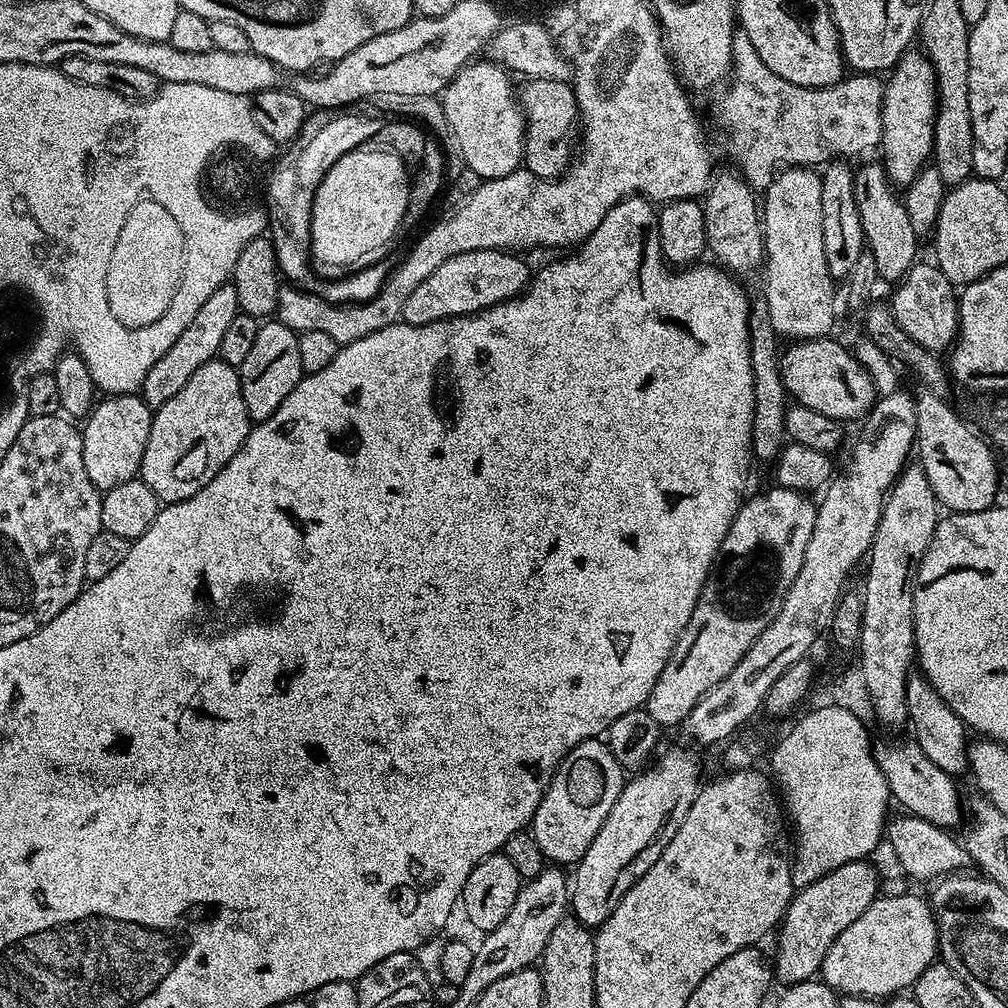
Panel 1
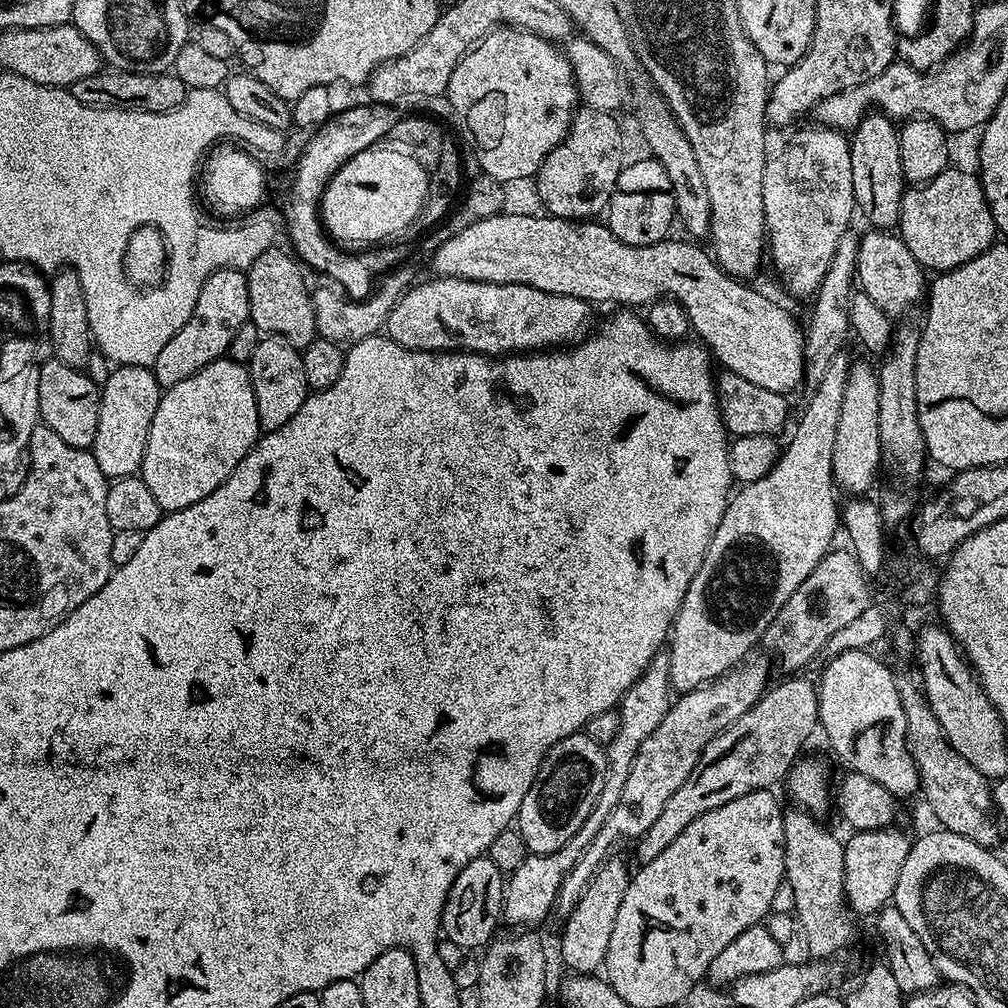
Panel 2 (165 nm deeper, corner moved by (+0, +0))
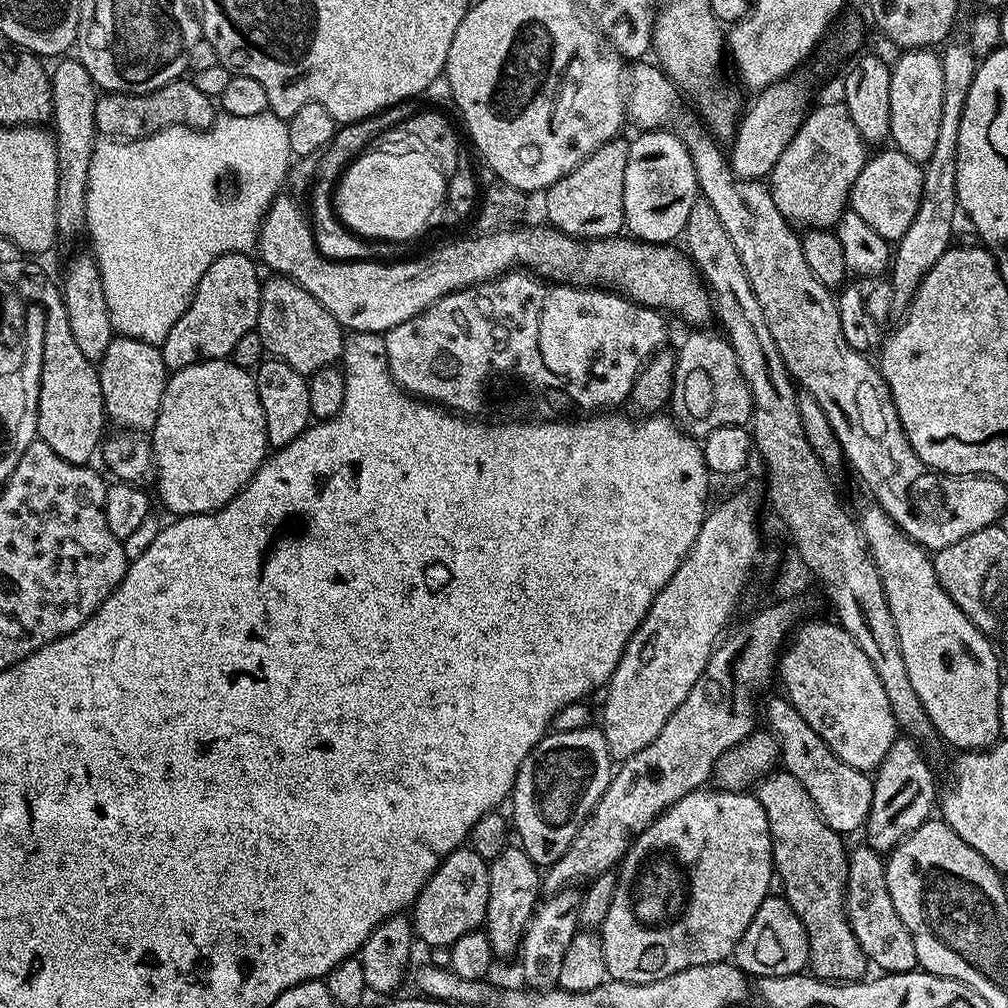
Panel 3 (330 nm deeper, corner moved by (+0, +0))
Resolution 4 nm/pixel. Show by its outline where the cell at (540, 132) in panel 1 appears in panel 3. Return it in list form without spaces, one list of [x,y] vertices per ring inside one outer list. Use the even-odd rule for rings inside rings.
[[[617,138],[606,141],[601,148],[594,150],[570,174],[566,174],[558,182],[554,182],[543,193],[544,212],[548,215],[547,223],[551,227],[582,240],[604,240],[607,236],[621,235],[624,228],[624,207],[622,206],[622,182],[626,182],[626,158],[629,141]]]

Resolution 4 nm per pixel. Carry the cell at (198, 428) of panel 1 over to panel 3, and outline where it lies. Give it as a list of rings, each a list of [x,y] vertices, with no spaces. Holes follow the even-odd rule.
[[[228,358],[203,360],[171,373],[162,394],[156,424],[150,429],[150,443],[156,463],[154,492],[173,512],[173,517],[206,514],[225,508],[248,485],[248,480],[259,470],[260,463],[270,452],[266,414],[262,414],[255,375]]]

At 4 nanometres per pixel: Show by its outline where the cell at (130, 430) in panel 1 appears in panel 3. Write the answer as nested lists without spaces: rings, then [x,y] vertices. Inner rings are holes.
[[[113,335],[106,354],[98,363],[104,414],[122,430],[150,430],[155,426],[162,402],[164,388],[168,384],[169,370],[159,347],[129,336]]]

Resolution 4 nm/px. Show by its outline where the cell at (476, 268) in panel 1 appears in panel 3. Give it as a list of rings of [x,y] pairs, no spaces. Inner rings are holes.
[[[513,270],[494,280],[486,280],[482,284],[472,285],[471,288],[460,288],[456,292],[451,292],[450,295],[434,302],[422,314],[414,314],[414,318],[383,333],[384,359],[398,387],[413,397],[429,401],[453,413],[469,418],[535,418],[540,422],[556,422],[561,418],[571,417],[568,416],[571,412],[596,414],[601,410],[615,409],[620,406],[616,404],[622,403],[623,400],[625,403],[631,397],[632,387],[638,374],[644,369],[644,363],[669,343],[668,324],[664,320],[667,320],[665,313],[655,308],[647,308],[645,304],[635,304],[619,292],[595,286],[549,282],[527,270]]]

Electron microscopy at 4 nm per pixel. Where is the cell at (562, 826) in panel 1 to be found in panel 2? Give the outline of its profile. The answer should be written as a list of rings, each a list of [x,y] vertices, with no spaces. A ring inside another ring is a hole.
[[[583,731],[562,738],[549,750],[530,790],[526,790],[526,798],[522,798],[518,817],[518,833],[529,853],[550,854],[578,834],[594,802],[598,802],[598,794],[602,794],[607,768],[605,749]]]

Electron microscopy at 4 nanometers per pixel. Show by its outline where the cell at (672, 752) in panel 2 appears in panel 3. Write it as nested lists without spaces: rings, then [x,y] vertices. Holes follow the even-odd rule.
[[[569,886],[560,892],[545,895],[537,903],[536,910],[528,923],[528,929],[524,932],[524,943],[520,945],[518,953],[520,972],[524,975],[523,983],[527,987],[547,990],[559,985],[562,961],[580,925],[581,895],[579,887]]]

